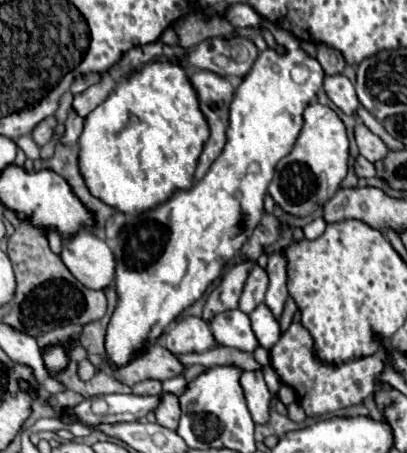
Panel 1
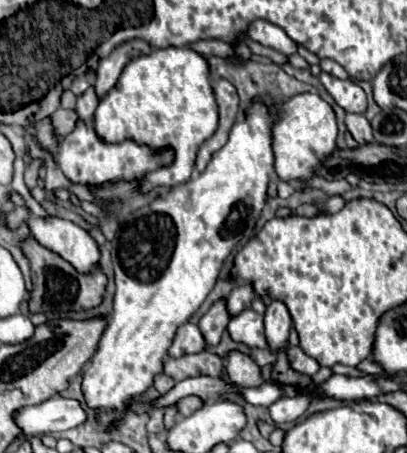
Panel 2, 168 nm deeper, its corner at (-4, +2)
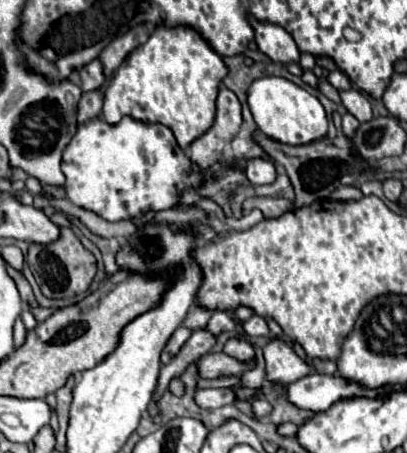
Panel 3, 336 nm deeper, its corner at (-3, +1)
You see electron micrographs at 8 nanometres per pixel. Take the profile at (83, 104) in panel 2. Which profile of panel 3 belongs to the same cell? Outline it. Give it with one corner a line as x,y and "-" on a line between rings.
95,58
95,62
89,62
87,66
81,68
81,80
83,80
83,90
95,90
99,86
103,86
105,82
105,74
103,74
103,64
99,62
99,58

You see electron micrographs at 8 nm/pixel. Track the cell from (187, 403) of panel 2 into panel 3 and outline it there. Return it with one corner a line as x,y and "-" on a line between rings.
203,388
195,394
195,402
201,408
221,408
225,404
233,404
235,398
235,388

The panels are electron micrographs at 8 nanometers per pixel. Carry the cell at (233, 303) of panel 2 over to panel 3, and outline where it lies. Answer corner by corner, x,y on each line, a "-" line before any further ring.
215,310
215,312
211,314
211,320
207,322
205,330
209,330
213,336
219,336
221,332
231,332
231,330
235,330
235,320
233,320
229,314
225,314
225,312
221,312
221,310

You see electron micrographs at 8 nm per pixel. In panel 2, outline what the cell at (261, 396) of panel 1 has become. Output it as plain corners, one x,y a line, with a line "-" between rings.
230,353
230,357
226,359
226,371
232,383
236,383
238,387
252,387
252,385
262,385
264,377
262,371
258,367
258,363
244,353

